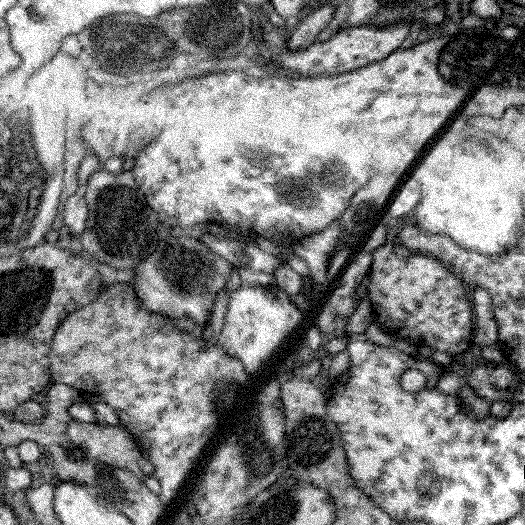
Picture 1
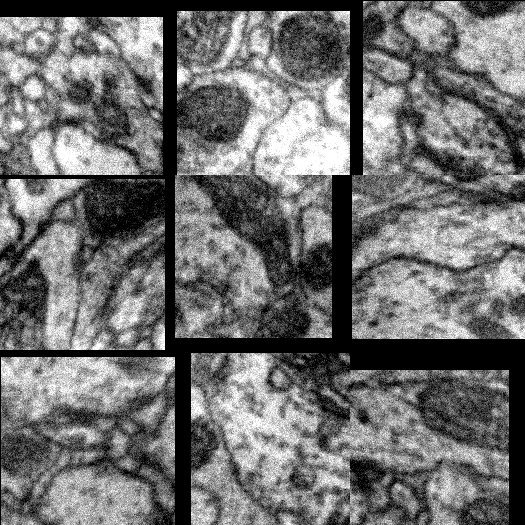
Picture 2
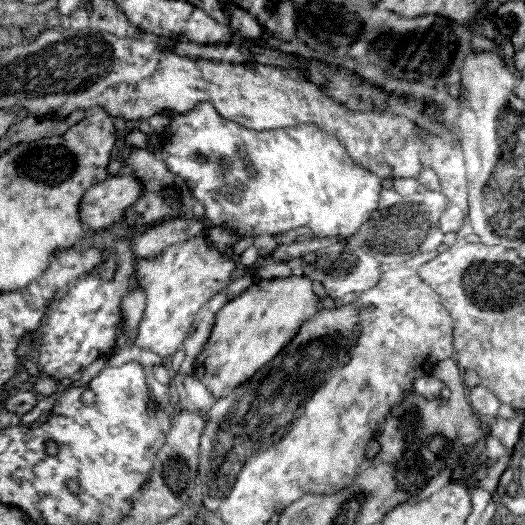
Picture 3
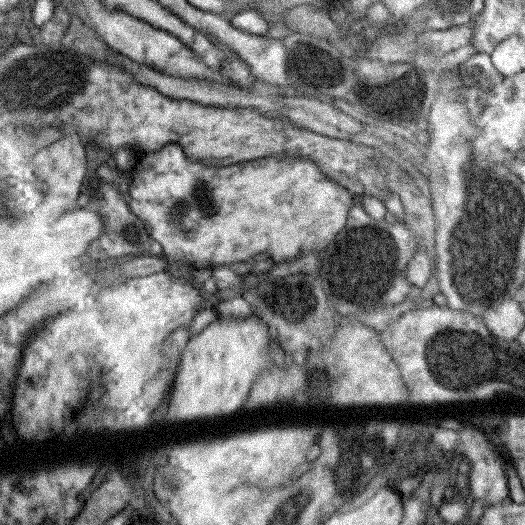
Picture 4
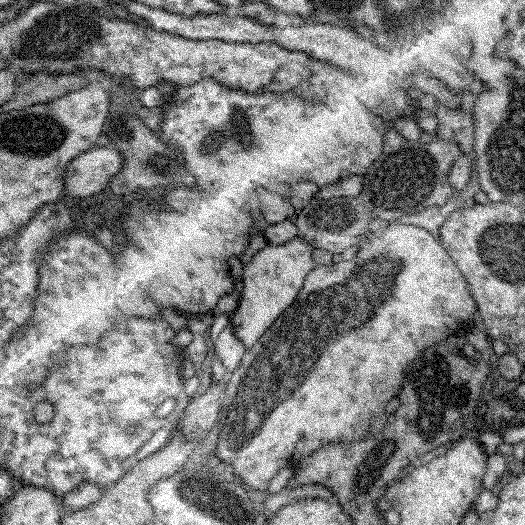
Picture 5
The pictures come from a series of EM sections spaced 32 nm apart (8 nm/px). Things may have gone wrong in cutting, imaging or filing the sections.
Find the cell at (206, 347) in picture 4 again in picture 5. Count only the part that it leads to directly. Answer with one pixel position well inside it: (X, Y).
(272, 283)

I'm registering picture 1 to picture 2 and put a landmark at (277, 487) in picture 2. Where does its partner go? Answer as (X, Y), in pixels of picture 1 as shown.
(401, 494)

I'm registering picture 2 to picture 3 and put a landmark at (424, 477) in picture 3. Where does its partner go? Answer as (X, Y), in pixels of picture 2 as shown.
(99, 120)

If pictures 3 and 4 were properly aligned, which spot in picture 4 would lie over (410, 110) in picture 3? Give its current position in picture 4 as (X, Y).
(382, 144)

